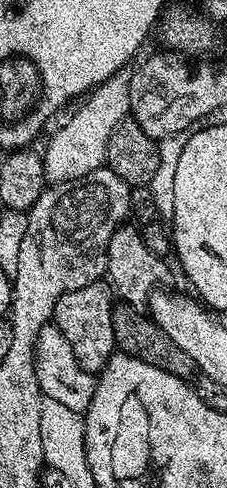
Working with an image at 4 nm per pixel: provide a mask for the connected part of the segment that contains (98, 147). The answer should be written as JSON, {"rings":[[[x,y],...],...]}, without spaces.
{"rings":[[[130,73],[109,76],[109,80],[86,95],[82,103],[84,106],[48,140],[47,150],[42,151],[48,183],[69,182],[73,178],[83,178],[94,170],[104,169],[109,136],[113,136],[113,128],[117,128],[117,124],[131,112],[130,83]]]}

